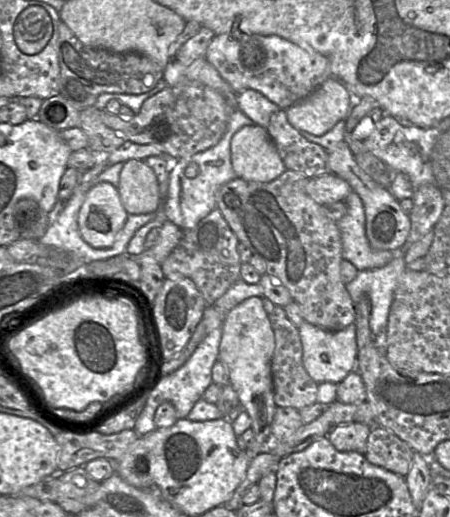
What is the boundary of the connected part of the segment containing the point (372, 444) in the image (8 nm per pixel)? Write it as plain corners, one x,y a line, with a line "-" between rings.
374,426
368,436
364,456
371,464
405,477
410,470
414,453
394,433

